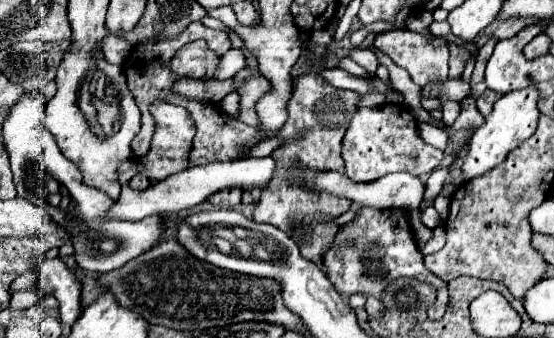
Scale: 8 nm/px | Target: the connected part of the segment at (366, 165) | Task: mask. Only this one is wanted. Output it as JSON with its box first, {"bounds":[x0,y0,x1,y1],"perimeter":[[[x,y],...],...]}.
{"bounds":[341,104,443,182],"perimeter":[[[385,104],[381,108],[359,108],[343,136],[341,156],[345,160],[347,178],[351,182],[373,182],[389,172],[409,172],[423,176],[433,172],[443,152],[425,144],[417,132],[415,120],[401,104]]]}

